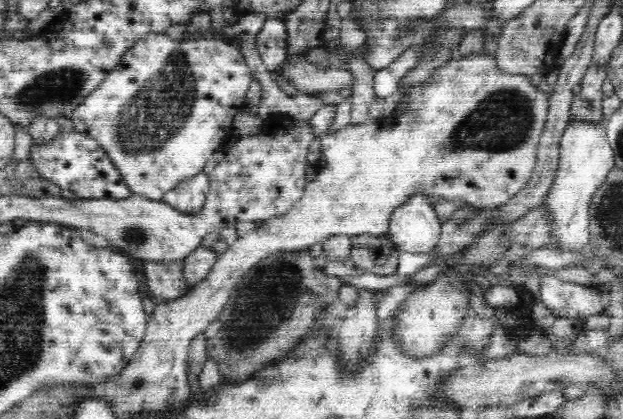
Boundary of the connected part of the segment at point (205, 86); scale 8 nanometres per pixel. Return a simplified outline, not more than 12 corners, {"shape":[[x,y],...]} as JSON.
{"shape":[[150,33],[71,113],[133,194],[247,109],[239,45]]}

